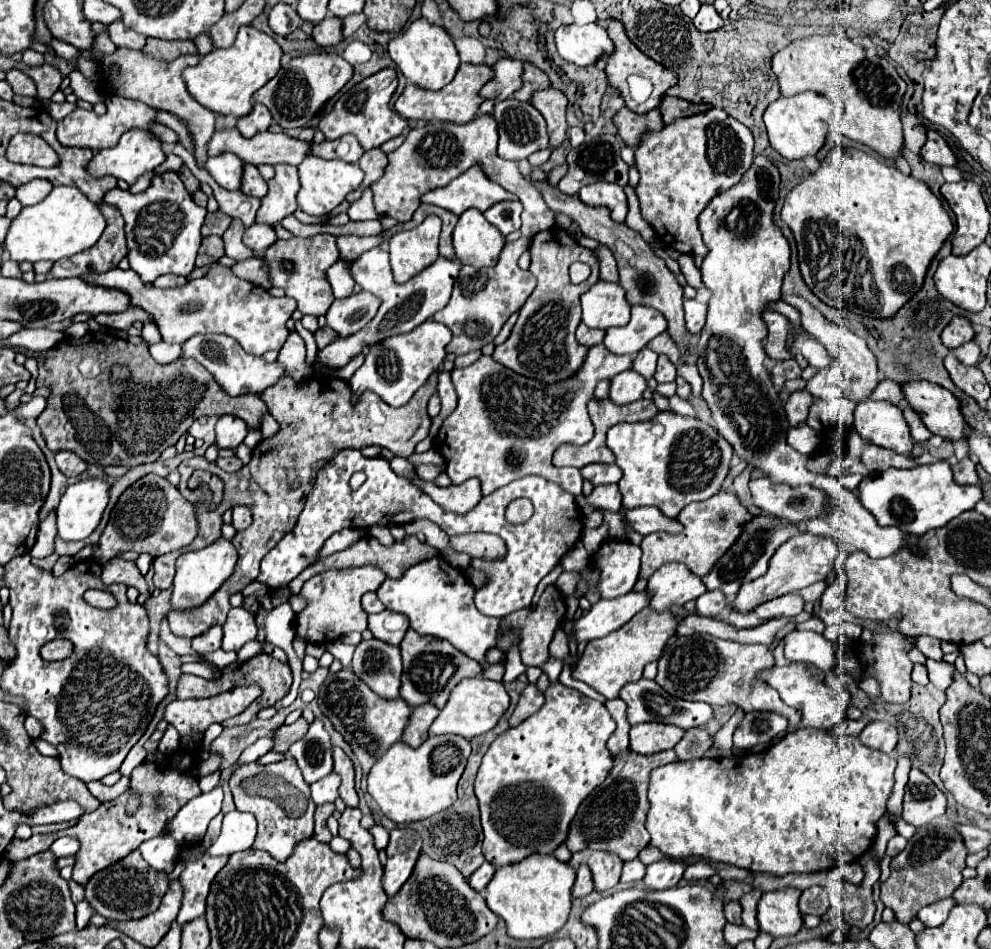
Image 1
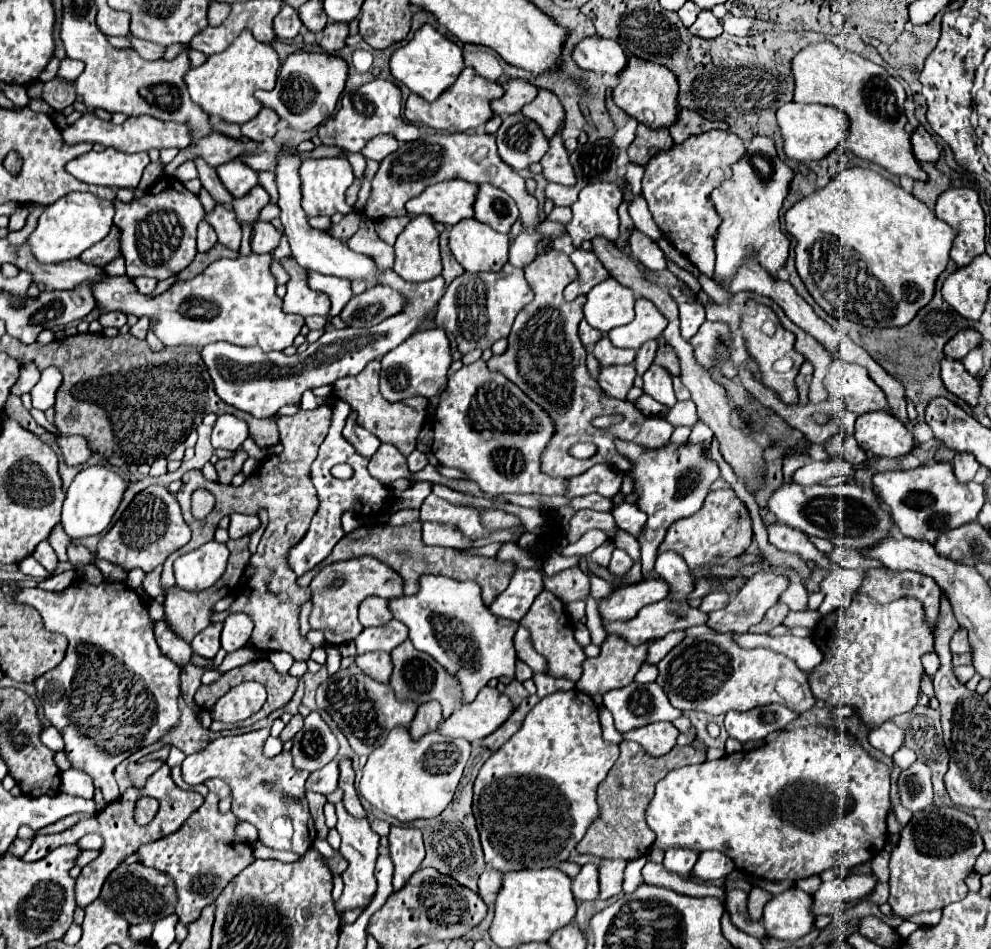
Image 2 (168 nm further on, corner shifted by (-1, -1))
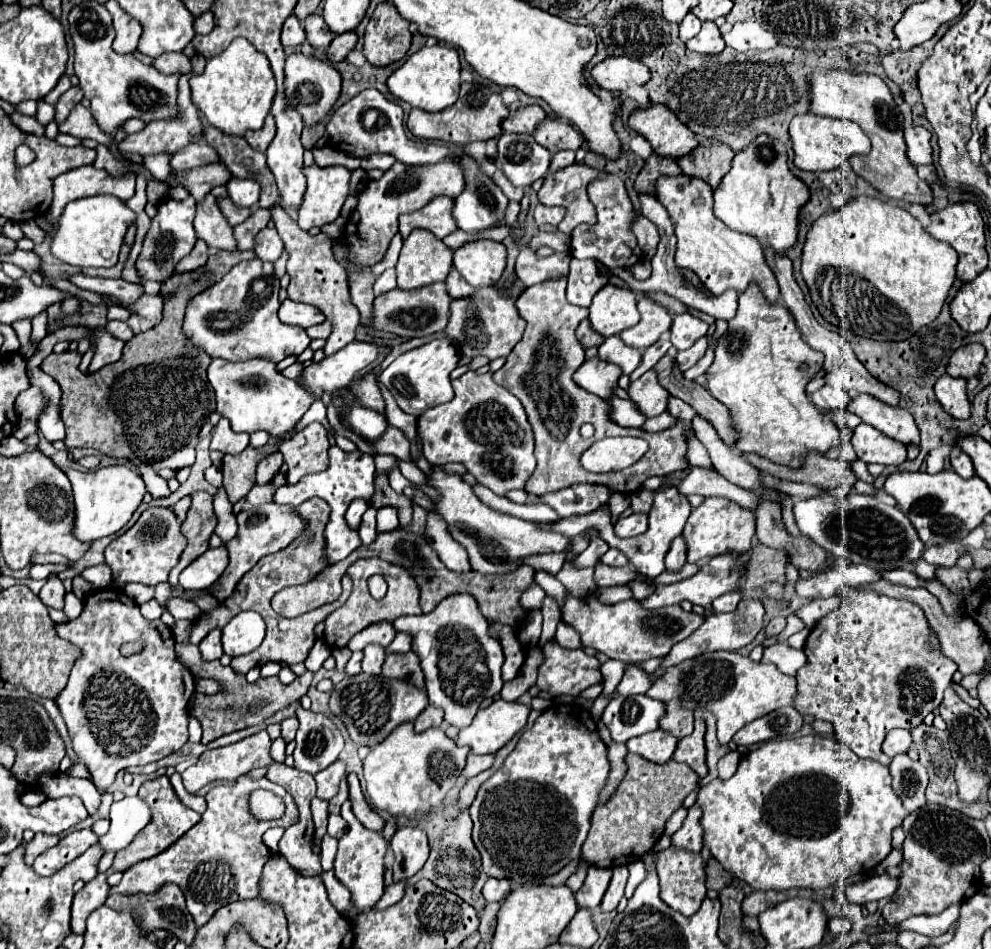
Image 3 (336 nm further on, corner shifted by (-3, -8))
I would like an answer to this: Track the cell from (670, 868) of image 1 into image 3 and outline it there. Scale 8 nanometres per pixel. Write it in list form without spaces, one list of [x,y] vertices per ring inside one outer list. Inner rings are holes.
[[[698,805],[688,809],[688,817],[684,819],[682,829],[672,835],[672,847],[680,847],[680,849],[688,849],[688,851],[700,853],[700,849],[702,849],[700,817],[702,817],[702,809]]]

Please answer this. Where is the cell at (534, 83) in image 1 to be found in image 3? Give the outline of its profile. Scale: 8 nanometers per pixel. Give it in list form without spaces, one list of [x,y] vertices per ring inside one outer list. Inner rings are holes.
[[[544,119],[538,125],[534,139],[536,139],[536,143],[540,143],[542,147],[546,147],[552,153],[558,153],[564,149],[578,151],[584,143],[584,137],[574,127],[570,127],[564,121],[556,121],[556,119]]]

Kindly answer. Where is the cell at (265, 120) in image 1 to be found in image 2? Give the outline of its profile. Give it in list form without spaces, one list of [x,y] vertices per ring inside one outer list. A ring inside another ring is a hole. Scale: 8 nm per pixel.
[[[262,108],[256,118],[252,118],[250,122],[246,122],[246,124],[240,126],[242,136],[246,136],[246,138],[250,138],[250,140],[256,140],[256,142],[262,142],[264,138],[276,134],[276,124],[278,124],[278,120],[280,120],[280,118],[276,116],[274,110]]]

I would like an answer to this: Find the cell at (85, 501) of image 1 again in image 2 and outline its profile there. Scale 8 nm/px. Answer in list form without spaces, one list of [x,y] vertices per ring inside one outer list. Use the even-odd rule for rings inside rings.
[[[84,468],[82,472],[78,472],[78,476],[74,478],[74,482],[70,484],[68,492],[66,492],[66,500],[62,506],[62,526],[64,532],[72,538],[72,540],[80,540],[80,538],[88,538],[94,534],[100,534],[112,520],[122,494],[126,490],[124,480],[106,468]]]

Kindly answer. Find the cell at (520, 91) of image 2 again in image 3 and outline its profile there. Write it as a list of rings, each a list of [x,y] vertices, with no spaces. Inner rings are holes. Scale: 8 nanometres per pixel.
[[[528,105],[520,107],[512,119],[506,119],[502,123],[502,129],[506,133],[524,133],[532,135],[534,129],[540,125],[540,121],[546,117],[546,113],[538,105]]]

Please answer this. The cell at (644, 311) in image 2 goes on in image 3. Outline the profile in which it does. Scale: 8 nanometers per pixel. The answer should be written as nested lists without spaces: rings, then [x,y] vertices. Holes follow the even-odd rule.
[[[640,297],[638,309],[642,315],[640,323],[634,325],[632,329],[624,329],[620,333],[620,339],[626,341],[626,345],[630,345],[630,347],[646,349],[652,343],[656,343],[662,333],[666,333],[670,329],[672,317],[668,315],[664,305],[652,301],[650,297]]]

